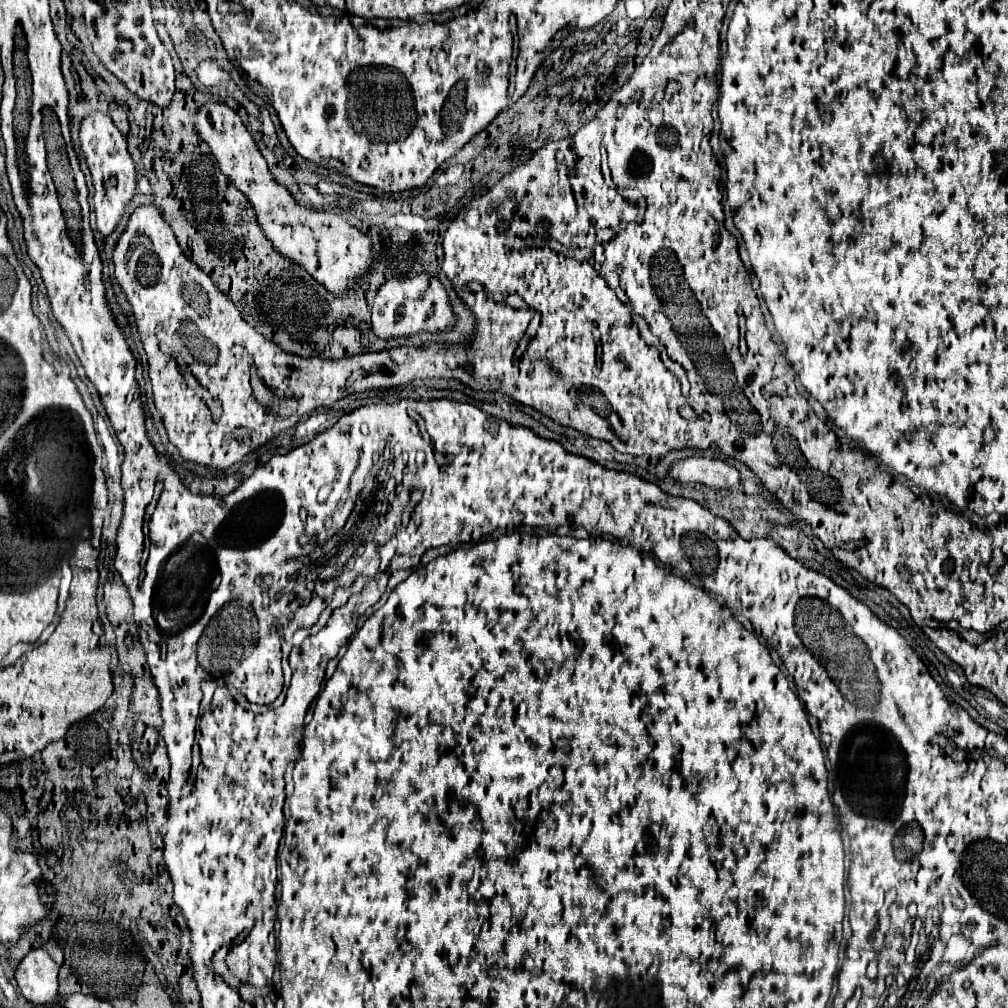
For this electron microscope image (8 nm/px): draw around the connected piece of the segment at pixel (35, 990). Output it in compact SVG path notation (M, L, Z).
M30 951L16 967L14 979L30 1003L47 1004L58 998L59 968L46 951Z

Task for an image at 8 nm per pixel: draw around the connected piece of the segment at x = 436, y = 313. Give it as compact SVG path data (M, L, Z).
M428 273L386 281L380 287L372 307L372 329L382 339L400 335L408 337L420 331L442 331L446 327L452 327L452 323L454 323L454 313L448 305L448 295L438 283L438 279L434 279Z

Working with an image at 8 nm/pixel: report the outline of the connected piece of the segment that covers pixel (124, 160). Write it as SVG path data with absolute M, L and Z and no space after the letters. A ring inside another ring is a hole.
M94 111L82 119L82 123L80 123L80 151L86 159L86 165L92 175L92 183L94 183L96 229L104 237L108 237L114 231L114 227L124 211L124 205L134 195L134 189L136 189L134 161L126 149L126 139L116 129L112 119L102 111Z

